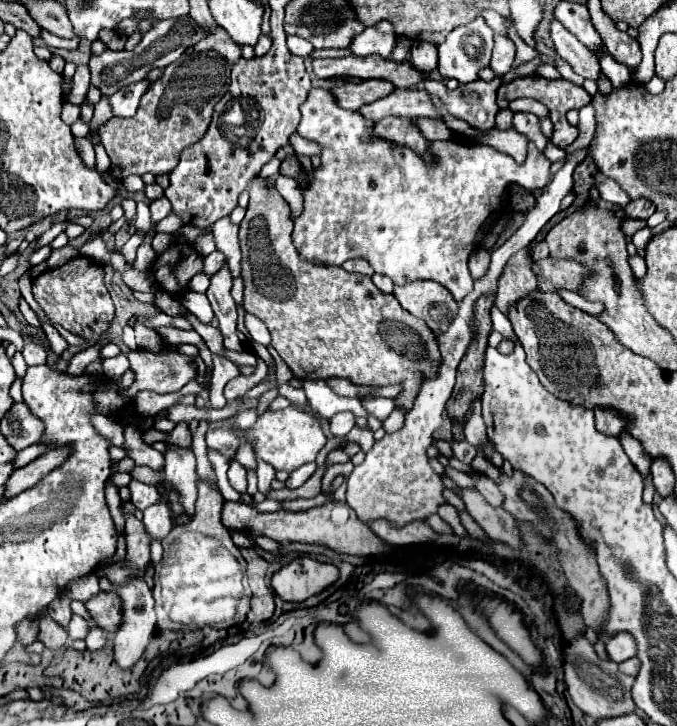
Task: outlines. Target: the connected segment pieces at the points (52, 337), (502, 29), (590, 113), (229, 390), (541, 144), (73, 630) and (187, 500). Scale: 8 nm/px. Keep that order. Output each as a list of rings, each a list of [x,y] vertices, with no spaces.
[[[40,320],[46,338],[50,343],[50,347],[53,353],[60,356],[68,347],[66,340],[60,335],[60,333],[54,329],[54,327],[42,320]]]
[[[487,9],[482,11],[481,16],[484,17],[486,24],[496,33],[506,35],[506,27],[504,18],[497,12]]]
[[[590,102],[579,110],[579,121],[577,128],[580,131],[578,138],[572,145],[566,147],[565,151],[570,154],[576,149],[588,147],[594,137],[596,129],[595,111]]]
[[[258,357],[258,367],[256,367],[256,371],[254,371],[252,375],[248,375],[248,377],[246,377],[246,375],[239,375],[231,381],[228,381],[226,391],[224,391],[224,397],[226,397],[228,401],[240,399],[248,389],[256,387],[256,385],[266,377],[266,373],[268,373],[268,365],[264,363],[264,359]]]
[[[514,113],[514,129],[524,133],[544,153],[544,149],[548,145],[548,139],[542,135],[536,115],[532,115],[532,113]]]
[[[72,615],[70,623],[68,623],[68,627],[66,627],[68,637],[70,637],[70,639],[84,639],[88,625],[90,625],[90,623],[88,623],[86,619],[82,619],[82,617],[78,617],[78,615]]]
[[[168,443],[164,451],[164,473],[170,485],[182,493],[182,505],[186,505],[186,513],[194,513],[194,501],[196,501],[196,457],[190,447],[178,447]]]

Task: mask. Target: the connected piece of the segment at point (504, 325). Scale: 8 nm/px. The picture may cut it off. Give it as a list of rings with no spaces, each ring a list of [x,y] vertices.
[[[492,305],[492,309],[490,309],[490,317],[492,317],[492,327],[494,327],[496,331],[500,331],[500,333],[502,333],[504,337],[508,337],[508,339],[514,337],[514,331],[512,331],[512,327],[510,327],[510,321],[506,319],[506,315],[504,315],[502,311],[498,311],[496,305]]]

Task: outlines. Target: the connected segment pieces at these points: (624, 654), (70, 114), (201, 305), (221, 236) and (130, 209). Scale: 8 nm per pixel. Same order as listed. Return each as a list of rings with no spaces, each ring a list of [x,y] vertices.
[[[628,631],[616,633],[616,635],[612,637],[612,641],[606,645],[606,651],[608,651],[608,655],[610,655],[612,661],[622,663],[622,661],[626,661],[626,659],[638,655],[636,639],[634,639],[634,635],[628,633]]]
[[[64,102],[61,112],[61,118],[63,122],[71,126],[74,122],[76,122],[80,118],[80,115],[81,109],[79,105]]]
[[[190,291],[190,293],[180,295],[178,301],[182,303],[182,307],[186,307],[188,311],[192,311],[200,323],[212,323],[214,313],[212,313],[212,307],[210,307],[208,297],[204,293]]]
[[[228,217],[218,219],[212,227],[210,227],[214,241],[216,241],[216,249],[222,251],[226,255],[228,267],[232,277],[240,275],[240,245],[238,245],[238,225],[234,225]]]
[[[130,197],[122,199],[122,207],[124,207],[124,215],[126,215],[126,219],[128,219],[130,227],[132,227],[132,233],[134,233],[136,231],[136,227],[134,227],[134,219],[136,219],[136,203],[134,203],[134,199],[130,199]]]

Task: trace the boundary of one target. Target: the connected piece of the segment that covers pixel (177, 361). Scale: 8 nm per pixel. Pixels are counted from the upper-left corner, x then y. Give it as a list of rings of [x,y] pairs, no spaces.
[[[164,345],[164,351],[150,353],[144,349],[128,351],[130,369],[135,373],[128,397],[146,389],[154,393],[180,391],[190,379],[196,377],[196,369],[190,365],[190,357],[180,355],[174,345]]]

